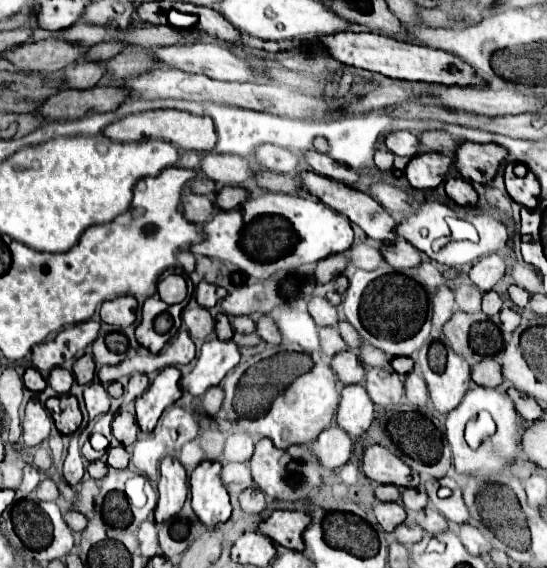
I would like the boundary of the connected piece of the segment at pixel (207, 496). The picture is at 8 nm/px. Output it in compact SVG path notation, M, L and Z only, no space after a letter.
M204 460L190 474L190 492L192 492L192 508L202 524L214 526L218 522L226 522L230 518L230 498L220 480L220 462Z

